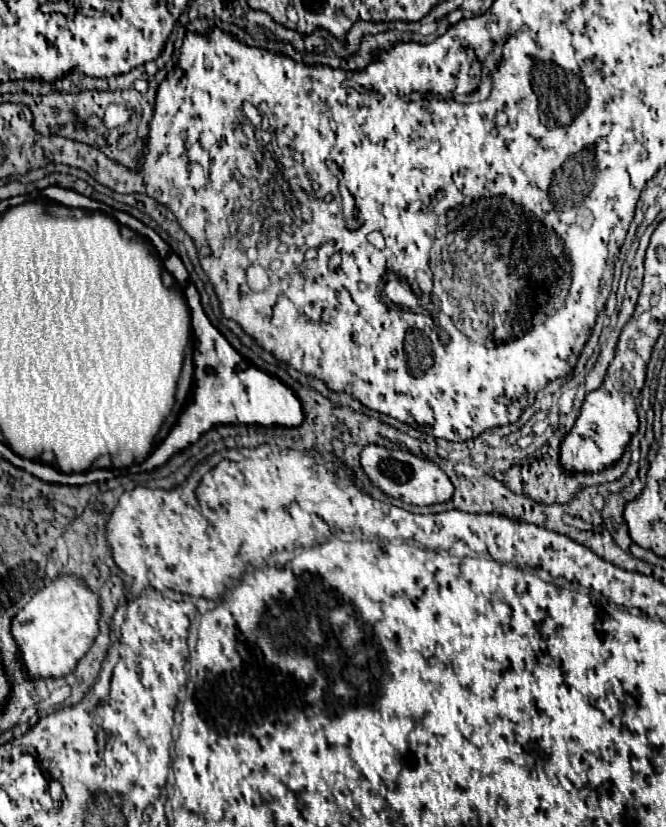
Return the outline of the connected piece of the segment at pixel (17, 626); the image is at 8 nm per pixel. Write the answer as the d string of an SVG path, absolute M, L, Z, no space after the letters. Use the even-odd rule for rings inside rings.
M61 574L41 588L13 618L13 638L21 648L29 676L61 678L71 674L99 634L99 616L99 596L73 574Z

